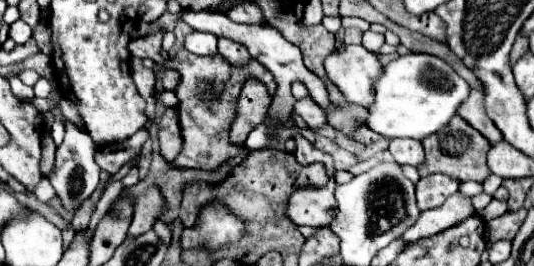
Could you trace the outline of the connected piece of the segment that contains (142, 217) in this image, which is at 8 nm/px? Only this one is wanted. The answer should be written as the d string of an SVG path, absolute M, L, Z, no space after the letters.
M149 189L147 193L139 195L127 237L139 237L147 233L153 227L155 219L159 217L161 209L163 209L163 199L157 189Z

